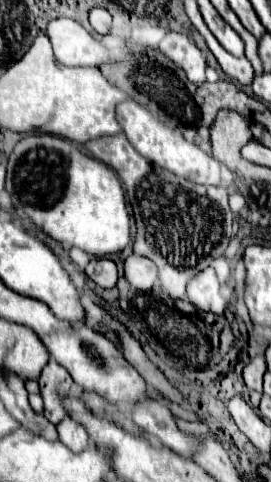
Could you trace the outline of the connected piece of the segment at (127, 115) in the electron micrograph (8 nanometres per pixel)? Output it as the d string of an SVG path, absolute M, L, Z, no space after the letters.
M134 100L120 102L116 106L116 120L122 126L126 138L132 142L138 154L142 154L146 160L170 170L172 174L192 180L196 184L220 184L220 164L212 156L204 154L196 144L184 140L178 128L168 128L160 120L156 120L144 106L136 104Z

